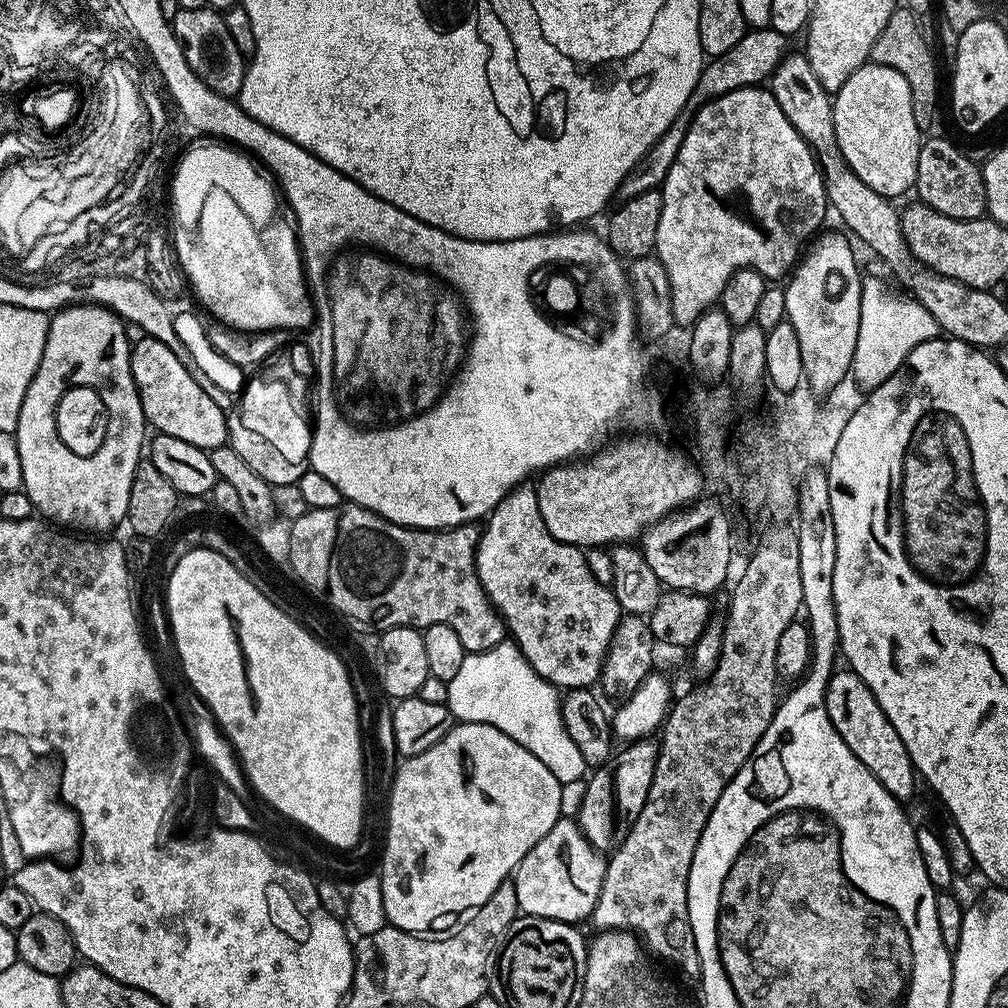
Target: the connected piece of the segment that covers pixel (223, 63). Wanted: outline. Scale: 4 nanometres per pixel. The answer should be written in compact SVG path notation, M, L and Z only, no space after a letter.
M207 7L198 10L181 8L170 23L172 31L183 46L190 68L206 82L206 86L210 86L215 93L223 96L237 97L242 82L245 80L246 56L245 53L238 50L234 38L230 35L230 30L226 29L223 15L219 11Z

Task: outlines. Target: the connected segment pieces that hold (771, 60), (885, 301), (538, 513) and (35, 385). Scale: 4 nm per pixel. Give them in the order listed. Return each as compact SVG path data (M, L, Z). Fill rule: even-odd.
M770 26L745 31L744 36L735 46L730 46L726 54L711 57L700 71L698 82L692 91L691 103L699 106L716 96L730 90L760 86L771 77L772 71L780 65L780 59L790 51L789 37L778 34Z
M861 283L858 346L854 346L850 376L856 379L857 386L863 390L882 386L886 378L900 369L914 346L922 346L922 342L937 339L941 335L942 331L934 315L919 301L904 296L891 292L884 284Z
M525 482L519 484L518 487L512 488L506 494L506 498L502 498L502 502L498 502L498 506L488 513L486 523L483 525L480 534L480 541L476 547L476 573L482 582L484 592L488 595L489 602L499 612L501 618L504 619L507 635L510 637L512 643L518 645L522 650L526 662L530 662L530 666L534 666L534 670L538 675L546 678L560 690L571 690L574 688L591 689L593 687L592 683L595 685L599 681L608 648L611 646L611 640L614 638L616 627L618 627L622 617L622 609L615 591L605 581L604 585L592 573L592 568L588 565L588 560L584 556L587 556L585 549L576 548L566 542L558 542L558 538L554 538L550 534L550 530L546 530L546 522L542 522L542 510L539 509L538 505L536 487L530 482Z
M81 302L73 304L66 308L61 308L49 319L48 333L46 334L46 350L42 350L42 362L38 362L38 370L34 374L34 378L30 382L30 386L26 386L26 398L22 398L22 410L18 414L18 426L14 433L16 441L18 442L18 458L22 458L22 478L24 479L23 492L30 498L33 509L45 521L51 522L53 525L59 526L64 530L75 530L80 534L108 534L115 524L123 525L128 515L128 507L130 506L130 486L134 482L134 470L139 466L142 459L142 453L146 448L146 436L144 440L144 428L146 429L146 421L144 419L144 411L142 410L142 402L140 401L140 395L136 389L136 383L132 377L132 371L130 370L130 358L132 357L132 344L128 336L124 333L124 324L111 312L108 308L103 308L100 304L88 304L88 302ZM74 390L90 390L94 394L102 394L104 396L104 404L108 404L112 410L104 412L104 418L106 418L106 424L112 424L108 428L108 442L104 444L102 452L94 458L60 458L60 448L42 448L42 436L40 436L40 430L42 430L42 420L52 420L54 416L54 402L62 402L70 392Z

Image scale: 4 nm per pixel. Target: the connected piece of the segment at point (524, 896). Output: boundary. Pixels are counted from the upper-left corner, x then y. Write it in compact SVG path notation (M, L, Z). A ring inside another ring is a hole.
M561 817L556 820L554 826L529 850L513 872L512 881L515 886L515 894L518 897L520 912L523 915L550 918L554 921L566 921L580 924L587 921L597 904L598 894L601 893L602 882L605 878L605 857L597 852L589 840L581 831L579 823L571 817Z

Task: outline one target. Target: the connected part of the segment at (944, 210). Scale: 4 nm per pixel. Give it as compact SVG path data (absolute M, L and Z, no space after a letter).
M936 136L933 140L925 139L920 146L918 154L918 174L914 189L919 203L933 208L938 214L946 214L946 218L958 218L959 220L978 220L986 212L986 194L984 193L984 173L979 163L975 164L960 148L955 148L948 140Z

